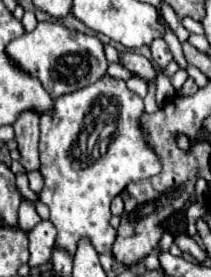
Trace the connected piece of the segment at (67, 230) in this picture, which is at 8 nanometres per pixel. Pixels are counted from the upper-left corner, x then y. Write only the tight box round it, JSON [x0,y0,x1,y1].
[39,75,159,257]

